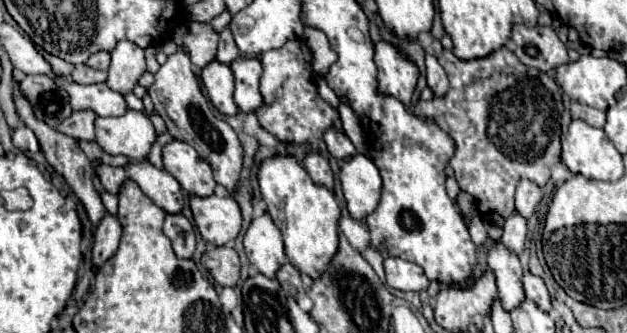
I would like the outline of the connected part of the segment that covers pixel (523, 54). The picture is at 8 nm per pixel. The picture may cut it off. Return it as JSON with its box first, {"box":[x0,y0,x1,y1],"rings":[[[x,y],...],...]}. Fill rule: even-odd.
{"box":[511,25,569,71],"rings":[[[515,25],[511,39],[515,43],[515,55],[527,67],[549,71],[563,63],[569,63],[567,49],[559,41],[553,27]]]}

